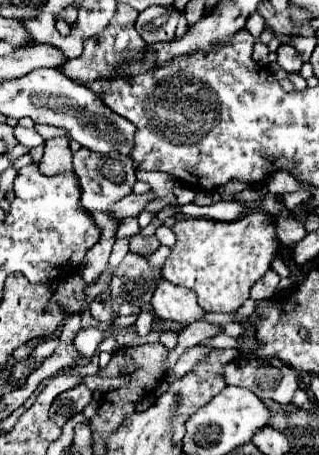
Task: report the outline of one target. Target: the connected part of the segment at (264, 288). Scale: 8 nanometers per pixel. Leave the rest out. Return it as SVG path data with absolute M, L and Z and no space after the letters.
M267 271L267 275L255 283L251 289L251 299L271 299L275 293L275 287L279 283L279 277L275 277L273 271Z

